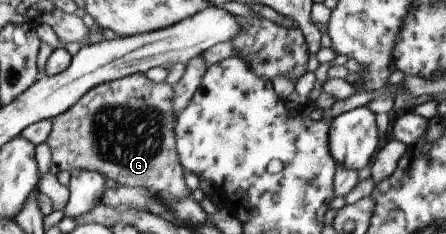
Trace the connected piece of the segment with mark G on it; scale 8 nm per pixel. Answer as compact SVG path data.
M145 73L94 85L64 113L51 119L51 129L45 139L51 153L48 172L56 176L60 171L86 169L119 185L147 188L156 195L174 199L190 197L191 190L184 183L184 169L175 149L174 124L177 115L172 111L172 97L173 88L168 83L152 82Z

